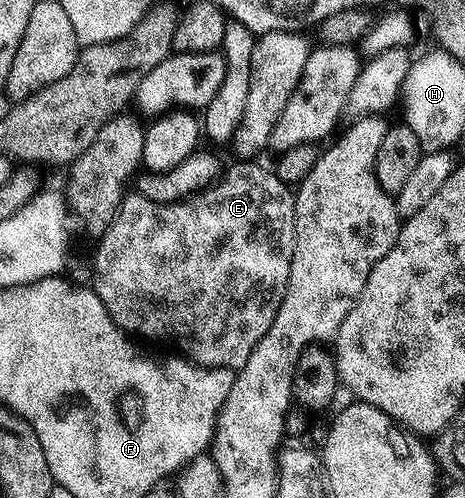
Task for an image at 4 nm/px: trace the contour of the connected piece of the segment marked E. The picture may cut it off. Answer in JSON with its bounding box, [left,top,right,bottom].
[90,161,295,372]

